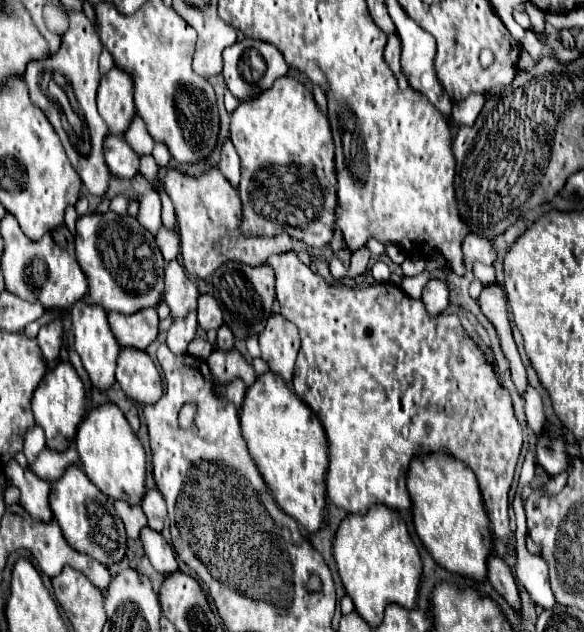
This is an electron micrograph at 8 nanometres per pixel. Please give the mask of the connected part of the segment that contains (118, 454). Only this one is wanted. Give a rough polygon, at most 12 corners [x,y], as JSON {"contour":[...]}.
{"contour":[[114,403],[94,407],[74,443],[106,497],[140,505],[146,453]]}

